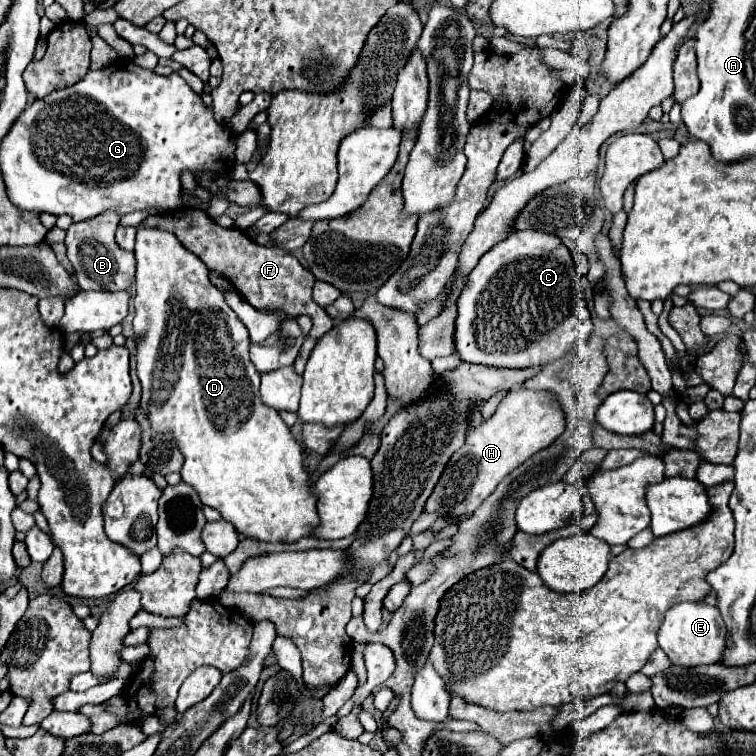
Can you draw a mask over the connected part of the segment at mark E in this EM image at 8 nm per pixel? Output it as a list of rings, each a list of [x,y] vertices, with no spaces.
[[[680,602],[666,612],[664,624],[658,630],[658,644],[668,654],[672,664],[716,664],[722,660],[722,652],[726,648],[726,628],[722,624],[722,614],[718,608],[708,606],[706,602]]]

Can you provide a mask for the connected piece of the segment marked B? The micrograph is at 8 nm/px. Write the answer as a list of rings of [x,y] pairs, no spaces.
[[[106,212],[98,218],[72,224],[66,230],[64,244],[68,248],[68,260],[74,266],[74,276],[76,276],[76,282],[82,290],[116,292],[116,290],[130,288],[130,284],[134,280],[134,272],[136,272],[136,260],[134,260],[132,252],[118,248],[118,244],[114,240],[114,232],[118,228],[118,222],[120,222],[120,218],[116,212]]]

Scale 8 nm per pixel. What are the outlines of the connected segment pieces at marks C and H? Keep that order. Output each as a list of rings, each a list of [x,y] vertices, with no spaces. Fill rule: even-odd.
[[[538,230],[514,232],[490,248],[470,272],[456,306],[456,350],[460,358],[470,364],[486,364],[494,368],[538,368],[560,360],[592,336],[590,312],[580,298],[578,268],[570,250],[558,240],[558,236]]]
[[[512,388],[508,396],[498,404],[496,412],[474,428],[464,446],[454,452],[446,472],[442,472],[434,492],[430,494],[424,512],[436,512],[440,518],[448,518],[450,524],[458,524],[464,516],[470,516],[514,468],[526,462],[534,452],[550,446],[566,428],[566,418],[558,410],[558,404],[550,402],[546,392],[532,392],[526,388]]]

